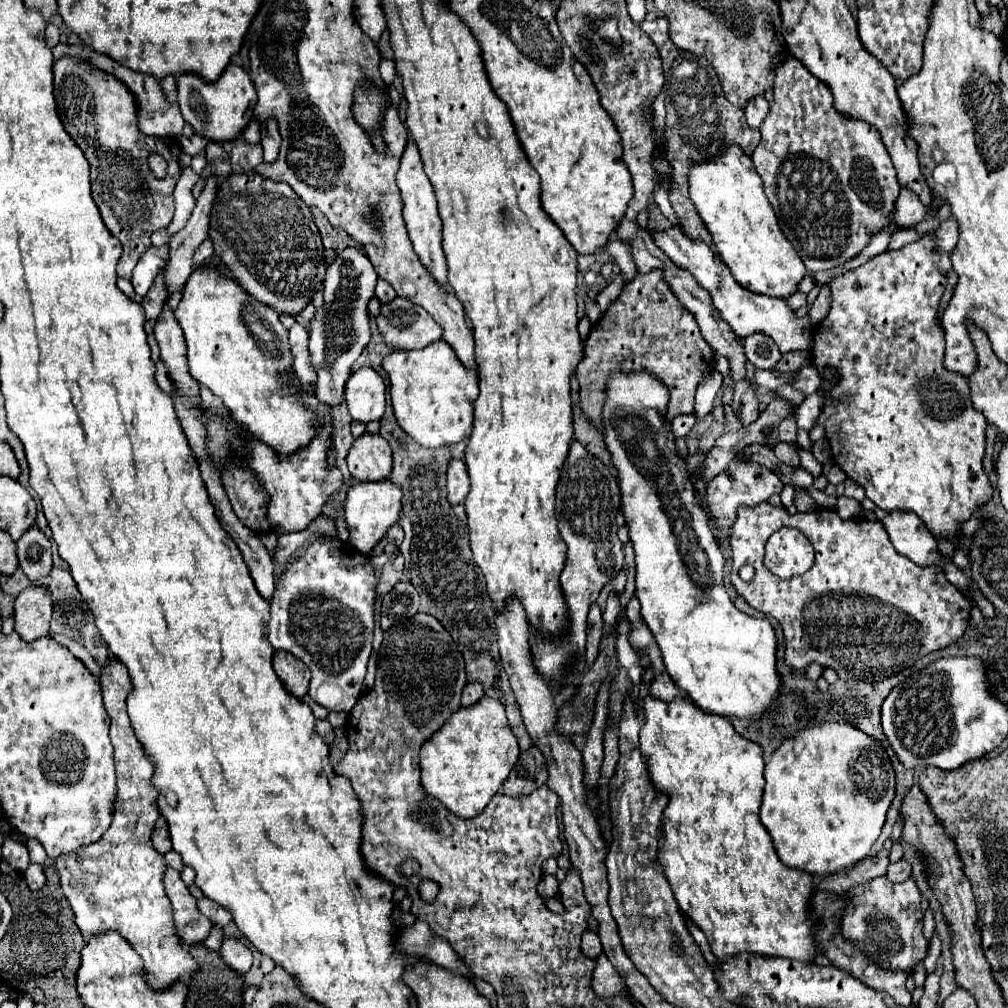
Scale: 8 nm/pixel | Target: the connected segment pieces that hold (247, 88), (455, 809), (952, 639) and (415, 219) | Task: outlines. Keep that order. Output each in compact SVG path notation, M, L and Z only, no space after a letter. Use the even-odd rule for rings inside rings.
M229 64L223 70L223 76L215 82L207 82L193 72L185 72L177 76L177 104L181 108L185 122L189 122L197 134L213 142L233 140L251 120L251 110L255 100L257 94L253 82L249 74L237 64Z
M483 696L473 706L461 706L449 720L433 732L421 746L421 782L427 794L441 800L453 814L473 818L483 812L499 792L519 758L517 738L513 736L505 708L499 700Z
M761 502L755 508L741 508L737 512L737 522L731 528L731 550L731 584L751 608L779 620L787 644L785 662L793 670L803 672L811 662L815 662L825 668L833 668L843 682L879 682L913 666L919 658L955 644L969 628L971 602L967 596L947 582L941 566L919 566L897 554L879 520L843 520L835 510L827 508L789 516L785 508L775 508L769 502ZM783 526L801 530L815 548L815 564L803 576L793 576L789 580L769 574L763 566L765 542ZM743 564L751 564L755 568L755 578L751 582L743 582L737 574Z
M413 140L407 142L407 148L403 152L401 168L397 172L397 186L401 190L403 220L407 224L413 248L415 248L419 260L423 262L423 266L437 280L437 284L445 286L445 282L447 282L447 260L445 260L445 252L443 252L443 246L441 246L441 240L443 240L441 238L441 218L439 218L439 212L437 212L437 200L435 200L435 194L433 194L433 186L423 172L421 156L419 156L417 144Z

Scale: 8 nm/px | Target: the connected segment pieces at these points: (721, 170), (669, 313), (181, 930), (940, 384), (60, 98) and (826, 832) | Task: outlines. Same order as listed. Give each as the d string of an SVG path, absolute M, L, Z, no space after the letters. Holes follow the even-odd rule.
M737 144L725 146L711 158L691 160L687 182L689 198L705 228L711 232L713 244L733 278L751 292L775 298L787 298L797 292L797 284L807 270L777 224L777 216L761 188L761 178L753 168L751 156Z
M661 270L649 274L637 274L625 284L621 296L609 306L609 310L591 328L585 340L585 356L577 366L577 380L581 386L581 410L589 422L605 434L603 406L607 400L607 380L617 372L651 372L669 390L669 404L665 422L677 416L691 414L695 406L695 390L703 378L715 368L715 354L707 340L701 336L693 314L677 302L677 296L669 292L669 284L661 276Z
M167 868L163 884L165 884L165 892L173 904L175 930L177 930L177 936L181 938L181 942L185 942L185 944L203 942L211 930L211 922L199 914L197 902L189 894L179 872L173 868Z
M949 218L935 230L935 234L923 236L921 240L907 244L901 250L887 250L887 252L871 258L867 264L835 278L829 284L831 286L831 310L829 310L827 318L815 326L813 348L811 348L811 358L813 358L811 364L817 368L821 380L825 382L827 370L835 372L833 386L825 390L823 382L821 382L821 386L817 390L823 396L823 408L821 408L819 418L815 420L817 426L825 428L825 438L831 446L833 460L841 466L841 470L847 474L847 478L855 480L857 484L861 484L865 488L867 498L873 500L877 504L877 508L883 508L883 510L895 510L897 508L897 510L915 512L935 536L943 536L943 538L953 538L955 534L959 534L959 524L969 520L971 514L991 498L991 484L989 484L989 478L985 476L985 472L981 468L981 460L985 454L987 420L985 420L985 416L981 416L981 412L977 412L973 408L973 402L969 396L969 380L965 376L961 376L959 372L945 370L945 366L943 366L945 334L943 334L943 328L939 326L937 314L939 314L941 296L943 296L945 286L947 286L947 274L951 270L949 254L955 248L955 244L957 244L957 222L953 218Z
M59 58L53 66L53 74L57 114L65 130L87 154L91 164L93 200L109 232L113 232L113 236L123 244L117 274L129 280L141 252L151 246L151 232L167 228L173 218L173 188L181 176L181 166L177 162L181 148L171 138L145 136L137 128L137 104L133 94L115 76L73 58ZM149 152L157 152L169 162L169 170L163 180L157 180L149 172Z
M837 722L819 724L817 728L805 728L795 738L785 740L781 748L765 764L765 780L767 784L761 802L761 822L771 834L777 856L785 866L809 872L813 876L833 874L863 860L869 854L875 840L879 838L887 808L895 796L895 772L879 742L867 736L865 732L853 728L851 724L837 724ZM877 770L879 774L883 772L879 786L875 786L877 782L873 782Z

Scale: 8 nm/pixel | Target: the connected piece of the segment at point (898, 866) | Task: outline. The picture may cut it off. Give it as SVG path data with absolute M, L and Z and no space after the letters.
M899 860L899 862L891 864L889 870L887 870L887 878L891 882L905 882L909 878L909 874L911 874L911 866L905 860Z

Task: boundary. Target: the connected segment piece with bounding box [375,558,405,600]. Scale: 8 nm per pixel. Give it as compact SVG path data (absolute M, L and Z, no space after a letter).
M395 558L395 560L389 560L383 570L381 570L381 576L379 576L379 584L377 584L377 600L383 598L403 576L403 570L405 570L405 560L403 558Z

